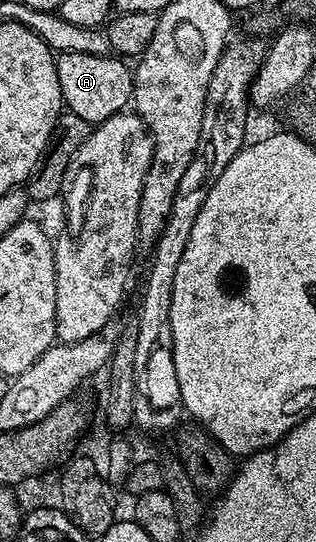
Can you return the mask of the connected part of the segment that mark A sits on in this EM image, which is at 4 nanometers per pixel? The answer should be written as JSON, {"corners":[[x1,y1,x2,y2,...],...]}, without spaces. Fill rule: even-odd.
{"corners":[[61,53,56,59,56,77,60,81,60,93,66,111,76,113,76,117,84,117,91,125,104,122,108,117,125,112,134,98,134,72,125,67,121,58,109,55,93,55,92,53]]}

